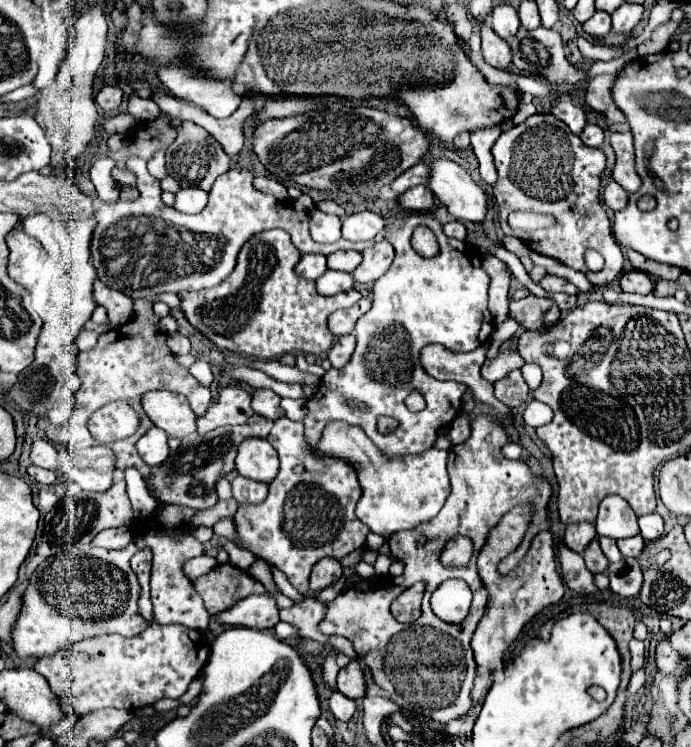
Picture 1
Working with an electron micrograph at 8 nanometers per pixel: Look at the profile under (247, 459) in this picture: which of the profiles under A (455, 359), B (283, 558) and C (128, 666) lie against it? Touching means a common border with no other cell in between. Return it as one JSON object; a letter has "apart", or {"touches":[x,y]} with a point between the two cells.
{"A":"apart","B":{"touches":[278,459]},"C":"apart"}

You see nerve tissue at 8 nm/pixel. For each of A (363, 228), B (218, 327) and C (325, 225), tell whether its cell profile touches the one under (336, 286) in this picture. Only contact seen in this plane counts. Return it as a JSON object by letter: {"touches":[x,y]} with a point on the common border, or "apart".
{"A":"apart","B":{"touches":[331,295]},"C":"apart"}

